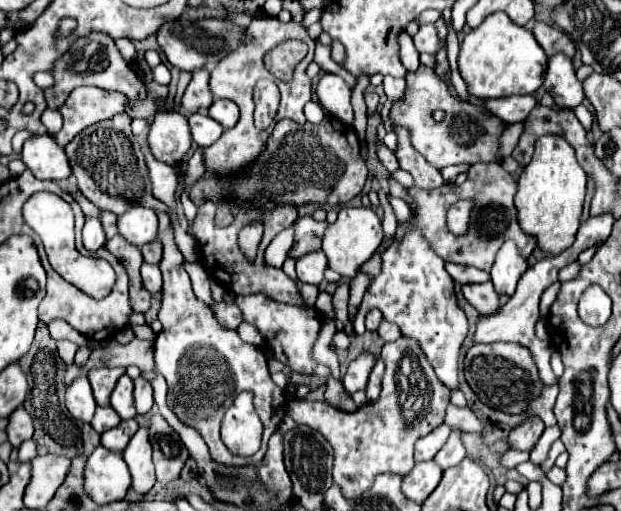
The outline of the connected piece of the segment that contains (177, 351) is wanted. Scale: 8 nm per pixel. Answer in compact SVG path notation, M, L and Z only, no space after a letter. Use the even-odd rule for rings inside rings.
M173 228L159 234L159 240L163 242L163 260L159 264L163 272L163 302L159 310L163 330L155 340L155 370L167 380L167 404L183 424L195 428L203 436L215 462L227 466L258 465L265 456L269 436L279 428L285 414L285 394L271 380L263 352L257 346L243 342L235 330L219 326L209 306L197 300L189 274L183 270L183 256L173 240ZM223 380L233 380L235 394L245 390L253 392L253 406L263 422L263 442L260 450L250 458L233 456L219 436L223 418Z

